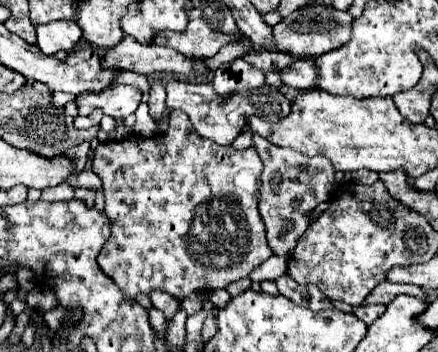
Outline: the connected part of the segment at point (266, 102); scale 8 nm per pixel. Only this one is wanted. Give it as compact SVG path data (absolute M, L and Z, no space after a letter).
M169 81L167 83L167 109L171 111L183 111L189 115L195 131L201 137L207 137L219 145L231 145L233 139L243 131L247 125L249 115L257 115L265 121L279 121L281 117L289 115L291 101L271 85L261 85L253 91L243 91L239 95L233 95L229 99L217 97L211 85L193 85L193 83L181 83L181 81Z

